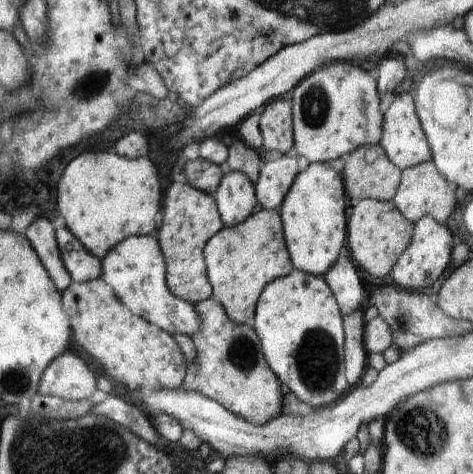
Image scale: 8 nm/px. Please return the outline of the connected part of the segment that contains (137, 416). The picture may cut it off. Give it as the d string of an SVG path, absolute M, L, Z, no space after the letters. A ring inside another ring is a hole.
M109 396L106 400L93 404L93 414L116 420L120 424L136 433L142 440L156 445L159 434L154 425L148 419L147 412L140 410L139 406L128 404L122 398Z

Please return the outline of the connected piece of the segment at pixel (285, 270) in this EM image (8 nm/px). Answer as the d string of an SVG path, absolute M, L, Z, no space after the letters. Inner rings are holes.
M262 209L256 214L252 214L242 223L235 227L223 226L218 234L214 234L206 243L203 250L205 263L207 266L208 280L213 290L211 298L217 300L226 311L226 314L236 324L252 323L252 318L256 312L256 305L264 287L276 278L282 278L292 272L292 260L286 248L283 226L279 210Z

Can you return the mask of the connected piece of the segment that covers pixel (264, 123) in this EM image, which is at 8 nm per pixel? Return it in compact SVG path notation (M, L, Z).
M271 100L259 118L263 136L262 151L276 150L283 155L293 152L292 105L285 100Z

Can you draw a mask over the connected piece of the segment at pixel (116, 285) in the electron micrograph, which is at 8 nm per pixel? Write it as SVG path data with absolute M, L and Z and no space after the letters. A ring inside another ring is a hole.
M129 236L104 256L101 265L102 280L106 280L106 284L112 286L122 304L139 317L147 319L173 337L176 334L192 337L202 328L202 318L196 312L195 304L174 296L167 287L167 266L156 237Z

